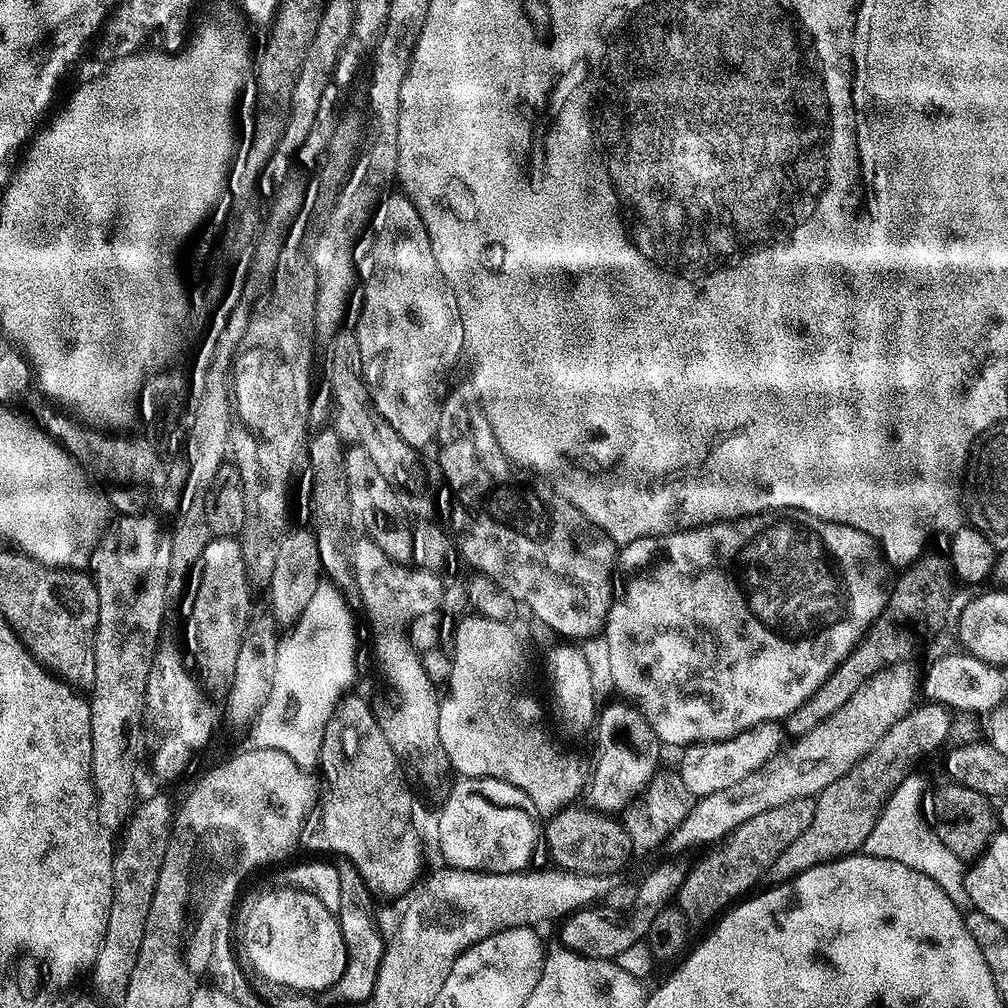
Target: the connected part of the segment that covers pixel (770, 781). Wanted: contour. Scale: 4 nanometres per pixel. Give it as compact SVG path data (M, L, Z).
M904 670L880 672L873 680L860 688L842 710L836 712L805 736L795 737L773 760L767 760L757 772L746 774L742 782L718 790L718 794L706 794L693 803L690 814L682 818L680 825L670 834L666 848L672 852L688 852L691 848L703 849L715 845L730 835L746 818L755 818L774 806L786 806L786 802L815 798L838 778L842 778L855 766L902 718L914 707L912 698L916 688Z

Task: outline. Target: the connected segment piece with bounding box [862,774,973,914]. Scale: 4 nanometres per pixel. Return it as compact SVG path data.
M915 774L904 777L902 783L895 788L885 801L879 820L870 837L866 838L863 853L867 856L888 858L890 861L900 862L909 866L918 873L926 874L942 887L943 892L960 912L968 913L972 907L970 894L965 890L964 873L965 863L961 857L953 854L945 843L938 838L931 825L923 818L923 801L926 788L923 788L921 780Z

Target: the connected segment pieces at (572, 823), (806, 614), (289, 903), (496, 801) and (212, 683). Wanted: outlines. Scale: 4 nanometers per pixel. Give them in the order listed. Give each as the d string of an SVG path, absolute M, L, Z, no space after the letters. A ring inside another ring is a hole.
M569 806L560 809L551 817L548 829L543 829L542 840L548 843L548 852L552 855L551 863L565 872L582 874L619 873L620 867L634 856L632 843L626 834L623 823L611 815L596 811L591 806L576 808Z
M743 516L741 520L703 524L701 528L688 528L668 536L638 538L619 549L614 565L612 605L602 629L604 644L608 647L608 672L617 690L624 695L621 697L640 709L661 745L687 746L705 744L708 740L729 740L767 720L783 721L785 716L798 710L798 706L802 706L802 702L806 702L810 694L814 694L814 690L818 690L818 686L830 678L830 674L834 674L834 670L856 649L868 628L888 604L890 568L880 551L880 545L865 532L845 524L827 524L824 520L799 524L796 520L780 519L784 518Z
M283 886L273 889L273 892L262 893L253 902L252 909L244 920L244 952L252 963L251 971L256 976L265 976L270 982L297 988L299 992L322 992L338 982L338 978L342 978L342 970L346 970L348 955L340 921L335 912L326 910L326 906L322 906L322 902L314 898L314 894Z
M482 776L479 778L460 778L449 787L446 793L446 799L444 805L440 808L440 817L436 820L436 840L440 843L440 852L444 855L443 863L449 868L465 868L466 870L474 870L475 872L523 872L529 867L528 859L532 856L532 851L536 848L536 840L538 844L538 828L536 832L536 820L537 817L533 815L527 807L519 808L516 804L524 804L526 797L524 793L518 790L518 786L514 786L510 782L505 780L495 780L493 776Z
M213 538L209 540L198 561L200 585L184 624L184 644L196 659L200 671L198 680L209 693L220 692L229 687L234 678L234 666L238 666L238 649L242 646L246 610L254 601L248 593L250 581L242 558L240 541L236 538Z

